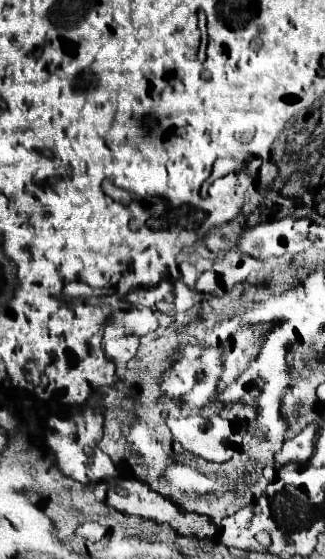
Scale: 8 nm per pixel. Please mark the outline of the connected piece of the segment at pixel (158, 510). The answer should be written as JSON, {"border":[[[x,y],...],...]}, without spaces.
{"border":[[[120,477],[116,481],[110,481],[106,503],[130,515],[140,515],[158,523],[170,523],[172,529],[180,533],[180,507],[174,501],[152,491],[150,485],[140,479]]]}

